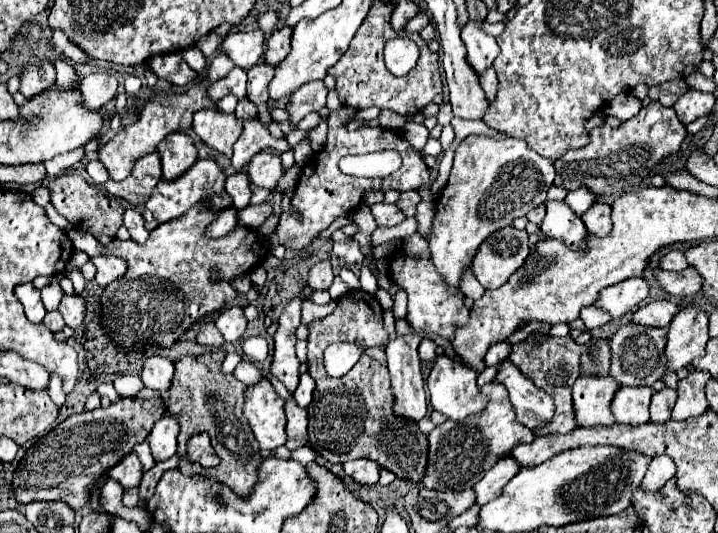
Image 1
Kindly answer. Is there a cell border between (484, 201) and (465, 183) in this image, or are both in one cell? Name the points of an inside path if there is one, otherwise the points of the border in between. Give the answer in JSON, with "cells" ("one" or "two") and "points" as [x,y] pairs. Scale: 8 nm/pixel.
{"cells":"one","points":[[474,193]]}

